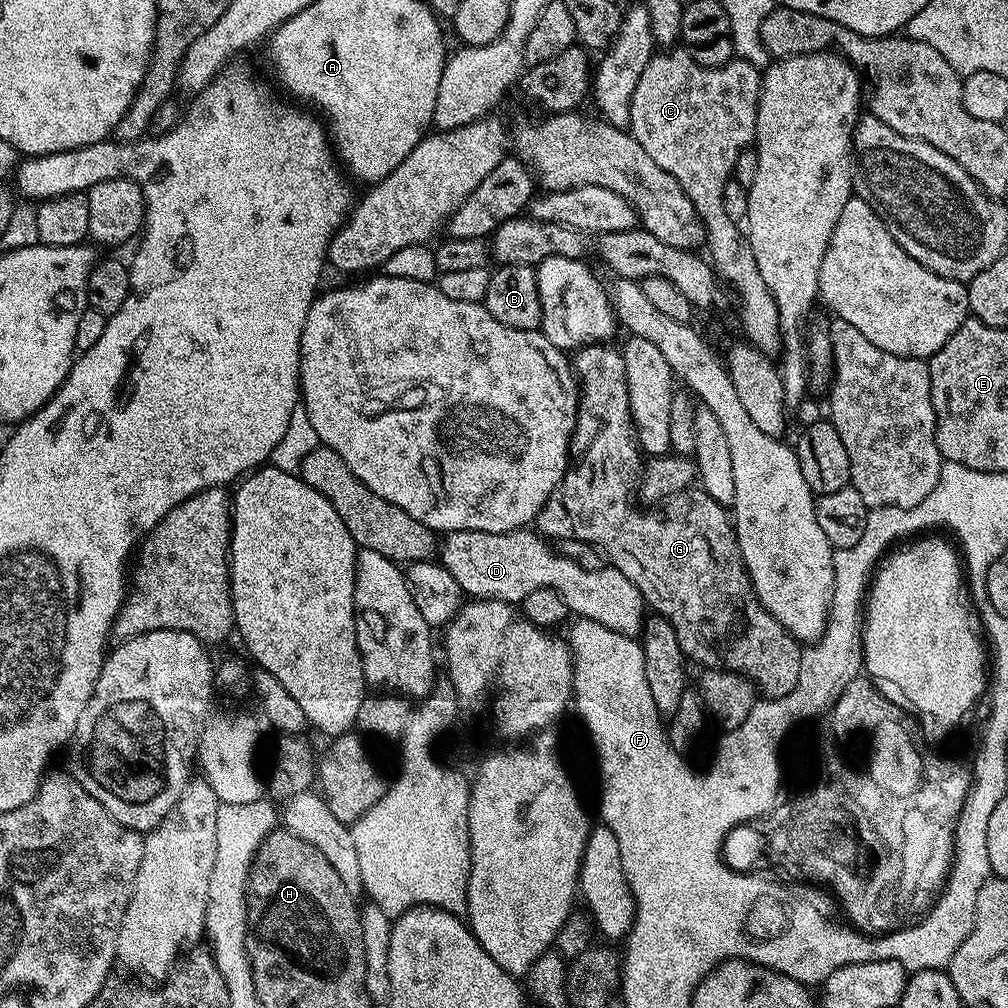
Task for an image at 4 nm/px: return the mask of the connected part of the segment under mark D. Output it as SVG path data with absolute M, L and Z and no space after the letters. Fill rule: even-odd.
M515 528L512 532L450 532L439 541L438 560L458 582L461 593L468 598L481 600L504 600L507 604L519 605L526 594L535 588L554 590L566 602L573 617L593 620L623 636L633 638L641 635L646 619L644 595L617 568L605 566L596 570L584 570L577 561L566 559L545 537L528 528Z

